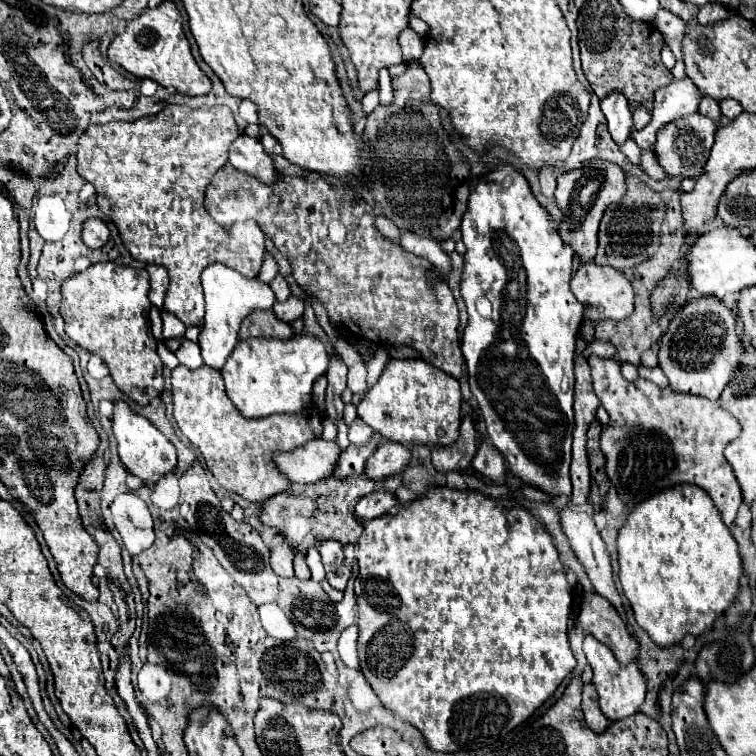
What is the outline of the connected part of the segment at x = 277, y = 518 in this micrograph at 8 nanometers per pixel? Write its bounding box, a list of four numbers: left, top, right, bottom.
[261,476,363,554]

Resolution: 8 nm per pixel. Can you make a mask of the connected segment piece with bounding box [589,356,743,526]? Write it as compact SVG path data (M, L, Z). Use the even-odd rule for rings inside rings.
M591 356L589 366L591 366L595 394L611 418L609 426L603 428L603 432L601 432L599 448L603 448L605 472L609 476L609 482L615 486L619 498L629 508L633 508L635 504L643 502L645 498L653 496L655 492L673 488L677 484L695 484L711 496L725 526L731 526L743 498L741 498L739 484L735 482L735 474L723 456L723 450L735 436L739 436L741 426L739 426L737 418L731 418L731 414L727 414L727 410L723 410L719 404L715 404L707 398L699 398L699 396L691 396L691 394L675 394L675 390L659 388L653 382L643 380L643 378L639 378L635 382L627 382L621 374L619 360Z

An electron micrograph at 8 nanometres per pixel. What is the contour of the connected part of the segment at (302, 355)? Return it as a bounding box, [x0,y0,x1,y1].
[221,334,329,418]

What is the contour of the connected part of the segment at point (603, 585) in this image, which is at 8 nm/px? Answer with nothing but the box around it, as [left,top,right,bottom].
[559,506,625,618]

